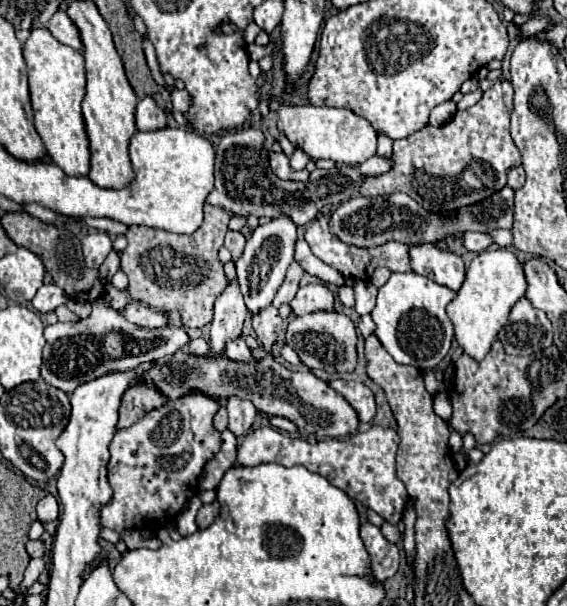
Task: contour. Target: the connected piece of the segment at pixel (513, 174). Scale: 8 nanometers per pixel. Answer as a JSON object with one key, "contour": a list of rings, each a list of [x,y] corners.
{"contour":[[[518,165],[518,167],[512,167],[508,171],[508,185],[512,189],[520,189],[524,185],[524,169]]]}

